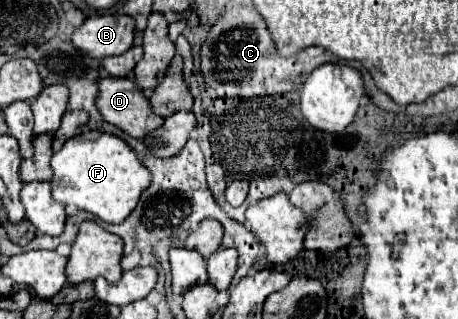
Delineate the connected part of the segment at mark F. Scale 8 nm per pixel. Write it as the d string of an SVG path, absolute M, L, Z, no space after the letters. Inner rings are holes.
M88 130L70 138L52 156L50 166L54 170L52 198L60 204L74 204L80 210L92 212L108 224L120 224L126 220L152 180L150 172L124 140L100 130Z

